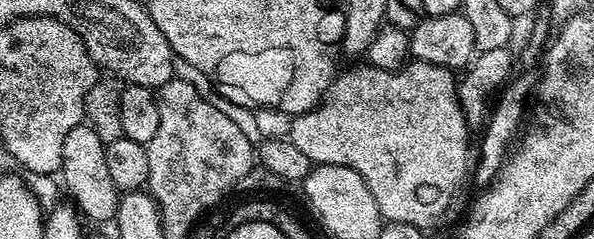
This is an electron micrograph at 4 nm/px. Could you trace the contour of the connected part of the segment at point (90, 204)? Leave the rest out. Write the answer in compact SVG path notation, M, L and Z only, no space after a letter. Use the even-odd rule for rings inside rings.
M83 122L68 130L68 138L64 138L62 151L62 167L60 177L66 183L66 192L75 208L87 221L110 220L118 215L118 201L120 193L118 187L112 182L104 159L105 142L92 130L90 125Z

